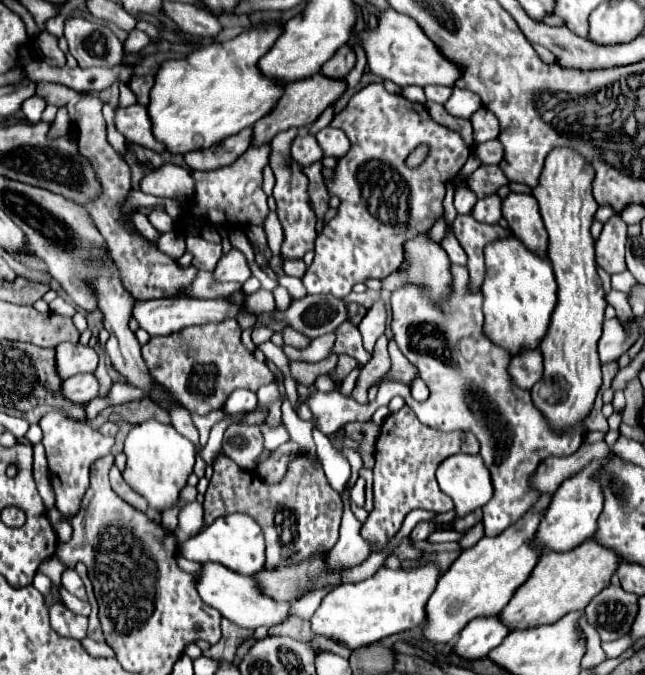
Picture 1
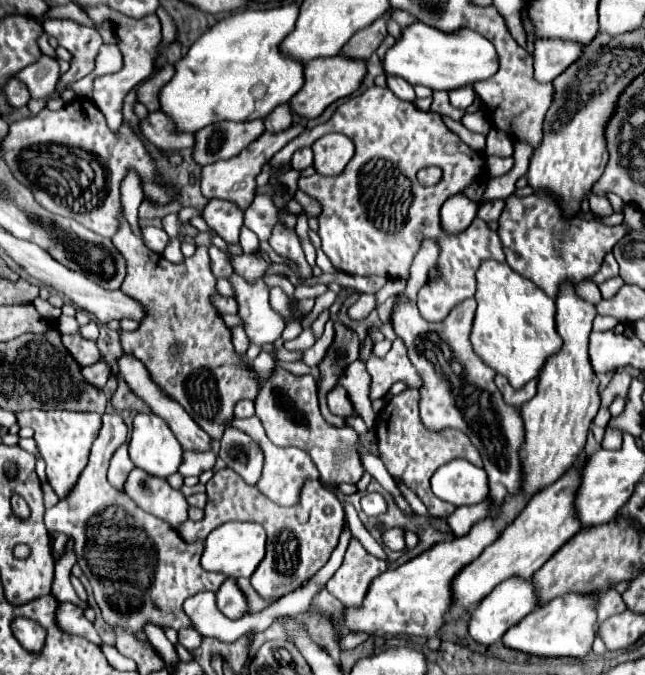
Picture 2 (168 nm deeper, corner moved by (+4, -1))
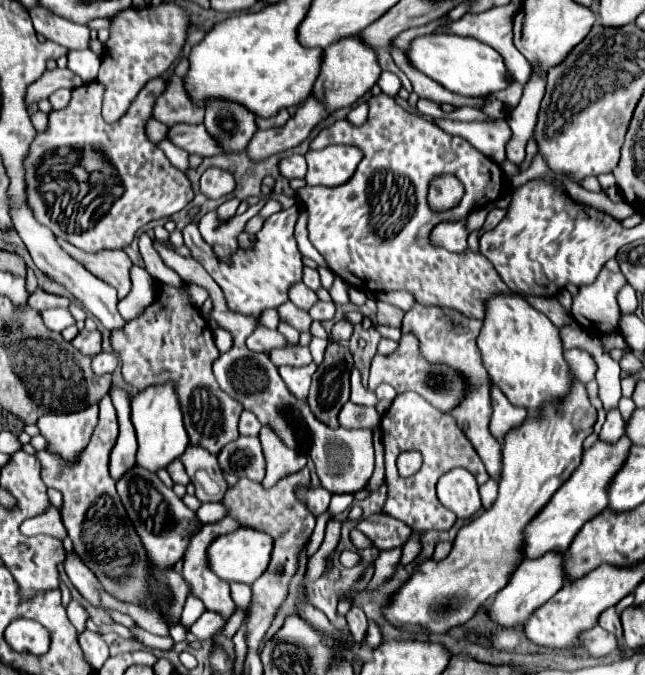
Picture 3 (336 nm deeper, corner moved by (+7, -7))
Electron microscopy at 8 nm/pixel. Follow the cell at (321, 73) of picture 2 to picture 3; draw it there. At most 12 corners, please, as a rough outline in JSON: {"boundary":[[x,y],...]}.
{"boundary":[[358,36],[324,50],[312,88],[334,112],[376,84],[376,54]]}

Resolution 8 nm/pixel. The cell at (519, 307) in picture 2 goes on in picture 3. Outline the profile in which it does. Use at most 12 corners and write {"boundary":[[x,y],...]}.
{"boundary":[[490,296],[476,344],[492,384],[536,414],[568,394],[560,330]]}

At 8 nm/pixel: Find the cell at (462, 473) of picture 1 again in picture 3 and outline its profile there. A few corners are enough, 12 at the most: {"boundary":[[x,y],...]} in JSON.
{"boundary":[[464,468],[436,484],[440,504],[458,518],[482,506],[476,478]]}

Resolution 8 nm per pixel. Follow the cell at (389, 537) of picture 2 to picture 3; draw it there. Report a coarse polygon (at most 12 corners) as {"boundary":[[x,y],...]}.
{"boundary":[[356,530],[350,532],[356,548],[374,546],[364,532]]}

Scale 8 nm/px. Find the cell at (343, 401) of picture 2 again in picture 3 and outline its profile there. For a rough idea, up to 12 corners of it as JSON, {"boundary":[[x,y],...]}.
{"boundary":[[352,402],[338,414],[342,428],[370,428],[380,422],[376,408]]}

